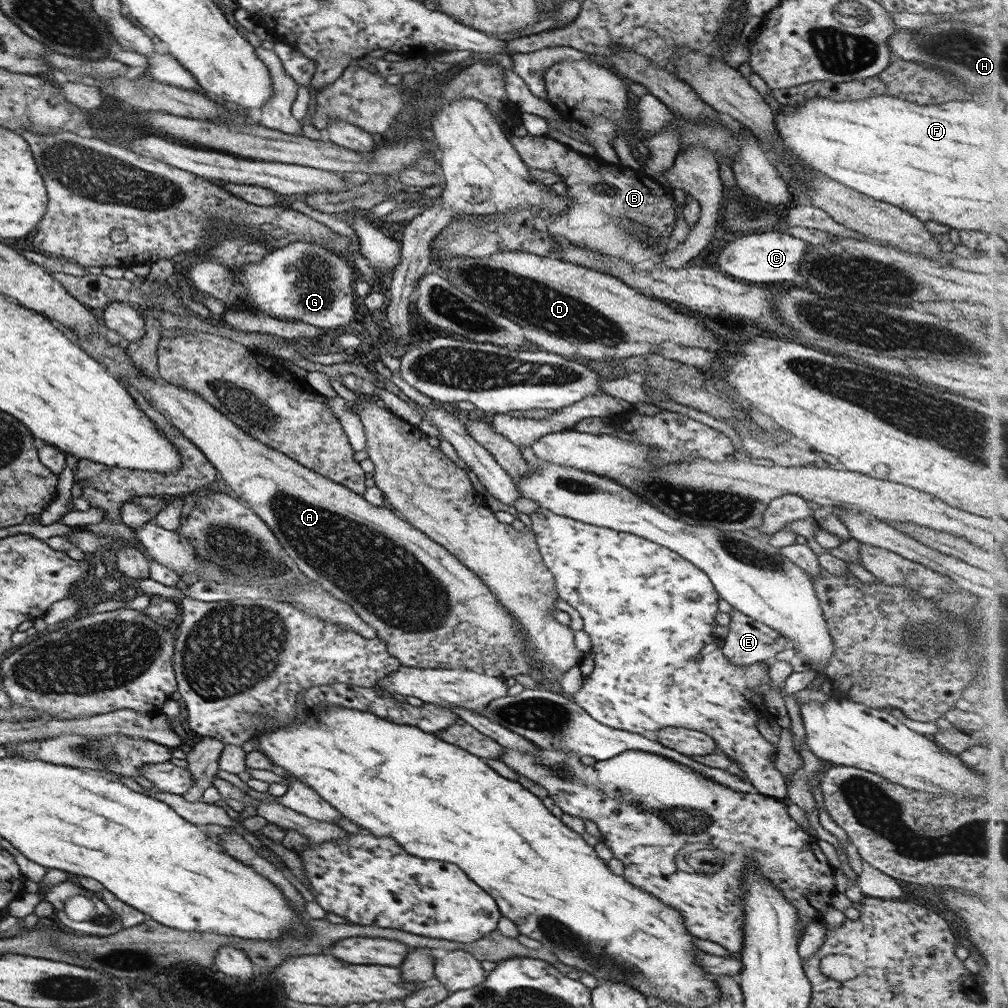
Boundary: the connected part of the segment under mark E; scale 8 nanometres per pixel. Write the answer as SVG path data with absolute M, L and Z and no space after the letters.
M734 608L728 615L727 635L720 649L735 668L749 672L756 663L772 661L777 652L787 648L787 640L778 630Z

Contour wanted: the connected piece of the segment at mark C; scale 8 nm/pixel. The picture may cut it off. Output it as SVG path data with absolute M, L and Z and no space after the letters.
M765 232L765 234L740 235L723 246L716 263L729 277L747 282L781 282L791 280L798 274L799 263L807 251L807 242L787 233Z

